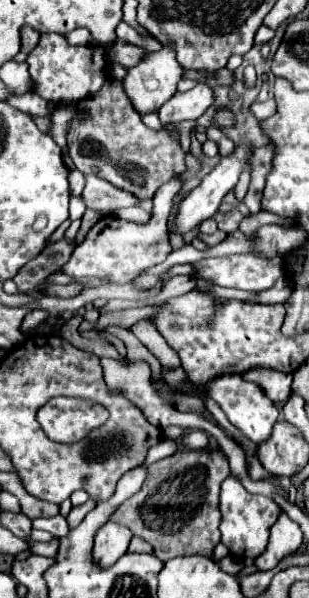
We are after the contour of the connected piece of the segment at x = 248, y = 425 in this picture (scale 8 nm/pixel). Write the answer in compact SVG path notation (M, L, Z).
M225 373L225 375L219 375L219 377L211 379L209 381L209 397L219 403L219 407L225 411L227 419L239 431L243 431L243 435L249 437L253 443L263 443L271 435L273 425L277 423L279 411L277 411L275 403L271 399L265 399L265 393L261 391L261 387L257 383L245 381L243 375Z

